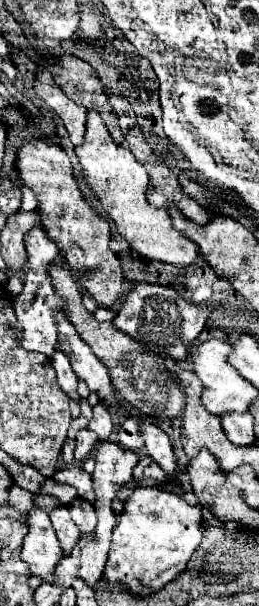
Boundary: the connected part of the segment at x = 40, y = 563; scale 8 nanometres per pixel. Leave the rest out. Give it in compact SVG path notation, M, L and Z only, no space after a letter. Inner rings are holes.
M35 508L35 512L29 512L27 526L29 526L29 532L23 540L21 558L23 562L27 562L29 572L33 576L53 582L55 578L53 572L57 562L63 558L63 552L47 512L41 508Z

